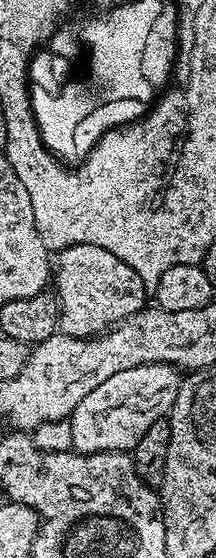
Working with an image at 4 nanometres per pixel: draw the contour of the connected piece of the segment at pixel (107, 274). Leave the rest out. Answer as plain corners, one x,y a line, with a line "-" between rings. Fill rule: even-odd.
77,246
60,250
53,262
54,278
53,293
59,300
59,330
74,338
105,334
149,302
149,292
141,276
125,260
117,260
113,252

